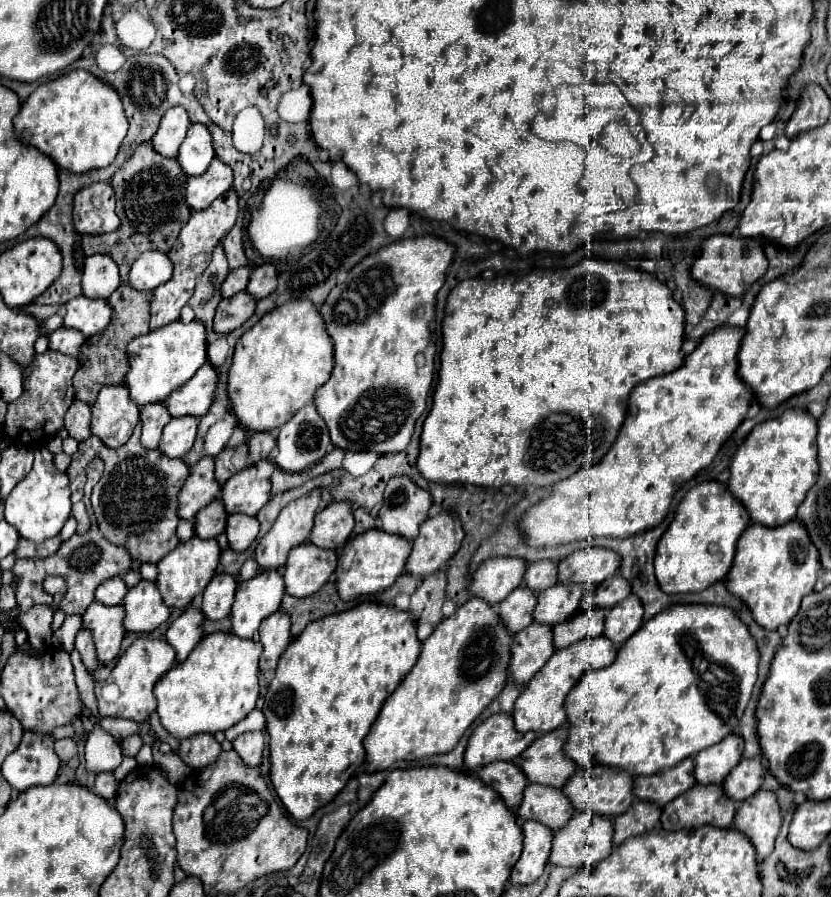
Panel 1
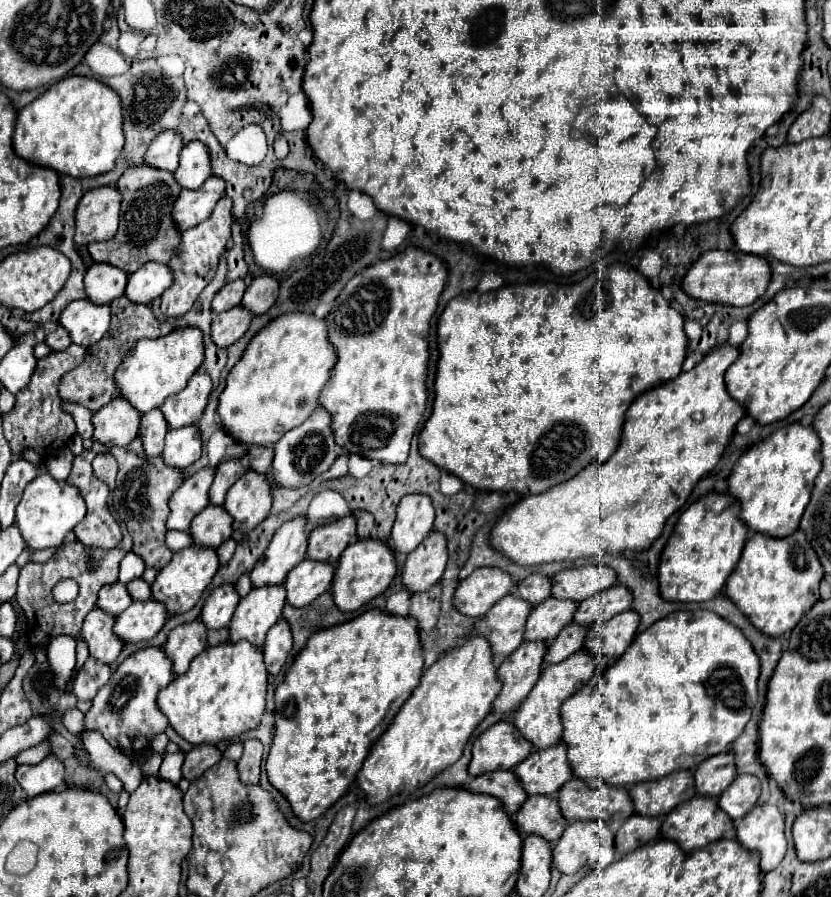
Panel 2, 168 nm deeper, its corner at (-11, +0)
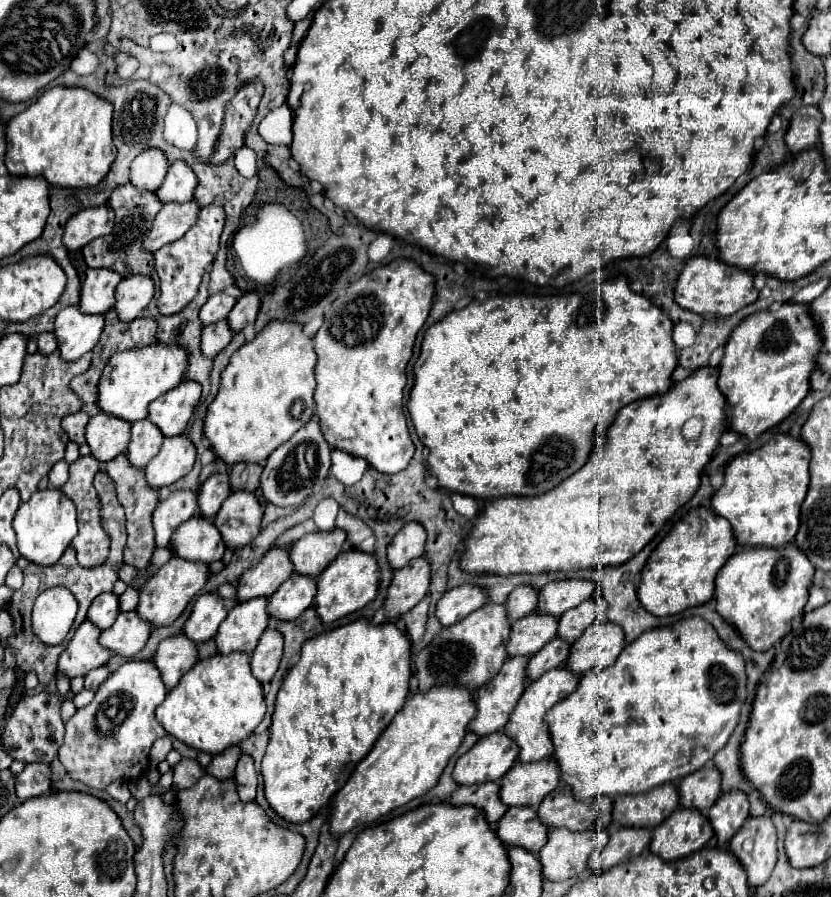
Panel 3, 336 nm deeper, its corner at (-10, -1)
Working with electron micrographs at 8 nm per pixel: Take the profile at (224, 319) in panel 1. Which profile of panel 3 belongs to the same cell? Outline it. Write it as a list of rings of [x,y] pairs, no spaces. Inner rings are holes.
[[[221,320],[221,322],[215,322],[211,326],[205,326],[203,328],[203,334],[201,334],[201,350],[205,356],[213,358],[217,356],[233,338],[233,330],[231,326]]]

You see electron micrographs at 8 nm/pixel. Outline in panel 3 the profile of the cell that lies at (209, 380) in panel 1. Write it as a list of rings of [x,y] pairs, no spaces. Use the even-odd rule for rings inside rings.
[[[183,380],[177,388],[169,390],[159,400],[151,402],[149,420],[165,436],[183,434],[199,398],[201,398],[201,386],[197,382]]]

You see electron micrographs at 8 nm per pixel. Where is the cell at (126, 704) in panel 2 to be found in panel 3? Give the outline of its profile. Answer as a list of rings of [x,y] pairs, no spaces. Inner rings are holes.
[[[129,660],[119,666],[95,692],[89,706],[75,712],[65,724],[65,744],[59,760],[73,780],[85,786],[105,790],[113,780],[137,780],[149,766],[153,742],[165,736],[165,728],[155,718],[155,708],[165,700],[167,686],[157,666],[147,660]]]

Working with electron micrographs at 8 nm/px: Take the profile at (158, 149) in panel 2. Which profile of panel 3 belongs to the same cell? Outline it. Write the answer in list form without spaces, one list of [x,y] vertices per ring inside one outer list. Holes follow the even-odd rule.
[[[147,148],[131,162],[131,184],[145,190],[157,190],[167,174],[169,160],[163,150]]]

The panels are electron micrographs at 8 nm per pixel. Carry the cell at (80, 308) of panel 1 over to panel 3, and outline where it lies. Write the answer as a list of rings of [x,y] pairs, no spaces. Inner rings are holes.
[[[79,306],[63,308],[55,318],[55,336],[59,340],[59,352],[65,360],[77,360],[85,352],[93,350],[103,332],[101,314],[83,314]]]

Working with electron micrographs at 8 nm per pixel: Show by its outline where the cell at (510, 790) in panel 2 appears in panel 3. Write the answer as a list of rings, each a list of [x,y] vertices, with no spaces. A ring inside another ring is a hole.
[[[483,782],[483,784],[475,784],[475,786],[459,786],[453,792],[449,802],[455,804],[455,806],[471,804],[471,806],[477,806],[477,808],[485,810],[487,822],[491,824],[491,828],[495,828],[495,822],[499,822],[499,818],[503,818],[503,814],[507,812],[507,806],[499,798],[499,790],[501,790],[499,782]]]

